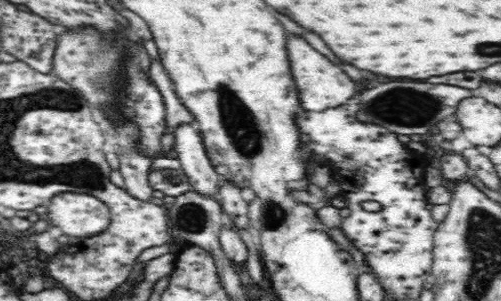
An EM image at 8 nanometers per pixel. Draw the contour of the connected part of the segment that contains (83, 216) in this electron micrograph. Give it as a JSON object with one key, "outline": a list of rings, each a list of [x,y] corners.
{"outline":[[[57,194],[47,207],[49,220],[70,238],[93,238],[110,226],[109,209],[95,195]]]}

